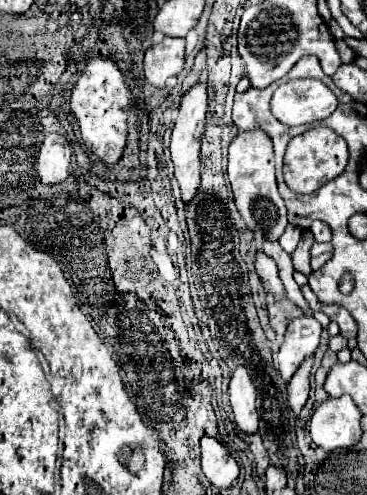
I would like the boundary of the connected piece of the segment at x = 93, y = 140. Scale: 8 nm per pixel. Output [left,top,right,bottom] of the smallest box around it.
[70,55,132,167]

